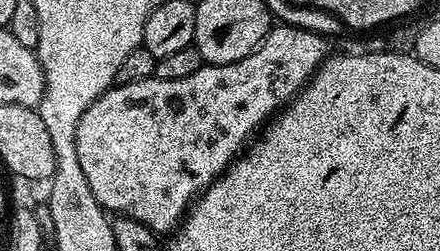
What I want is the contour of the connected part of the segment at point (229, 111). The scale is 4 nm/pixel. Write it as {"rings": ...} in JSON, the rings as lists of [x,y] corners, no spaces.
{"rings":[[[274,25],[264,37],[264,41],[251,55],[240,61],[232,61],[228,65],[204,65],[192,73],[192,77],[180,77],[180,81],[164,81],[163,79],[148,78],[131,83],[118,83],[110,87],[88,109],[84,109],[84,117],[80,117],[80,125],[76,127],[76,157],[80,157],[80,169],[84,169],[84,177],[88,177],[88,185],[92,188],[92,197],[107,212],[115,216],[126,215],[143,223],[155,233],[170,233],[179,226],[180,220],[185,216],[189,206],[238,158],[243,154],[251,137],[257,136],[271,119],[277,116],[280,108],[295,99],[302,88],[318,72],[318,67],[328,57],[326,51],[327,40],[316,31],[305,31],[303,27],[289,25]]]}

